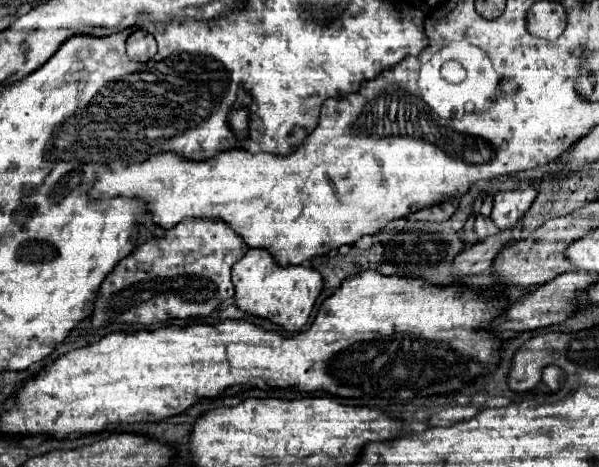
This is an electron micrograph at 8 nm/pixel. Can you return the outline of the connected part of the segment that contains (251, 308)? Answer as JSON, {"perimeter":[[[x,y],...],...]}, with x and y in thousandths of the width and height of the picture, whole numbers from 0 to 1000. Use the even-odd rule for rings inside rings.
{"perimeter":[[[416,535],[386,578],[392,612],[392,655],[412,672],[446,681],[479,711],[499,711],[536,630],[539,600],[526,574],[509,570],[466,570],[446,535]]]}

